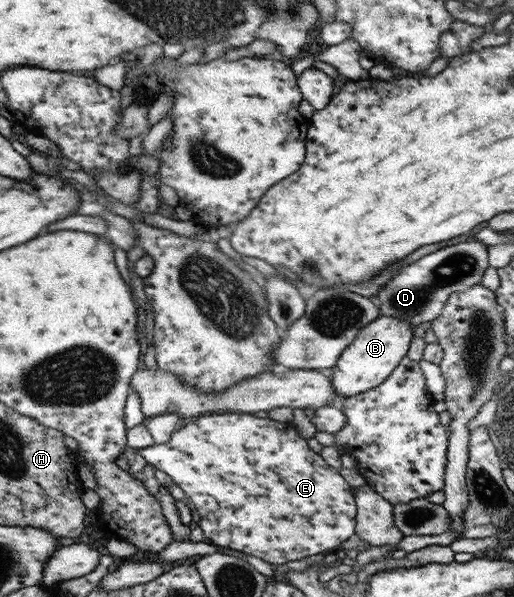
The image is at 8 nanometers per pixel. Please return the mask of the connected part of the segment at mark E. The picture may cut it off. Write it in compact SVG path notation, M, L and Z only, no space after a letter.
M213 413L199 416L180 426L172 433L171 439L167 443L153 444L152 446L138 450L138 453L155 469L161 470L171 476L173 483L183 489L190 506L199 513L200 521L198 527L203 530L209 542L237 551L242 551L253 557L260 557L263 561L275 567L285 567L289 561L299 561L317 553L328 553L340 548L340 545L356 533L357 505L355 505L353 488L341 476L337 469L327 465L320 454L312 451L307 444L307 440L297 433L296 429L287 429L286 422L275 421L269 416L259 418L253 414L245 413Z

